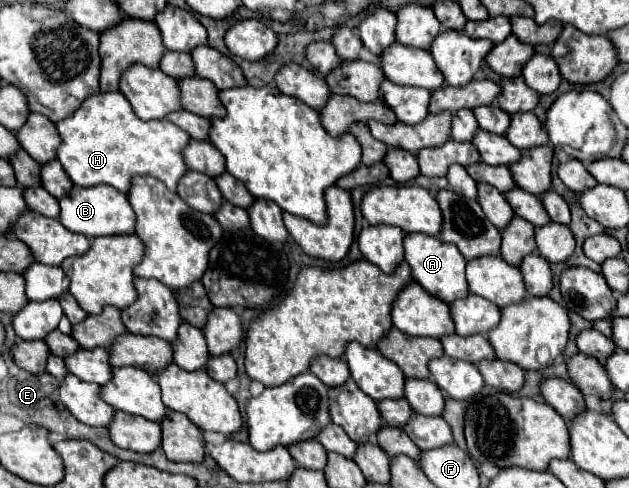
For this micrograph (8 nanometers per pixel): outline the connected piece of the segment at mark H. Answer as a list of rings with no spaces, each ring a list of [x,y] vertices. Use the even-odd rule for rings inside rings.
[[[118,91],[86,97],[74,115],[56,123],[56,131],[60,135],[56,159],[62,163],[72,183],[80,187],[106,183],[126,193],[134,175],[150,175],[160,179],[170,191],[176,191],[180,177],[186,173],[182,149],[190,135],[168,119],[138,119],[130,103]]]

